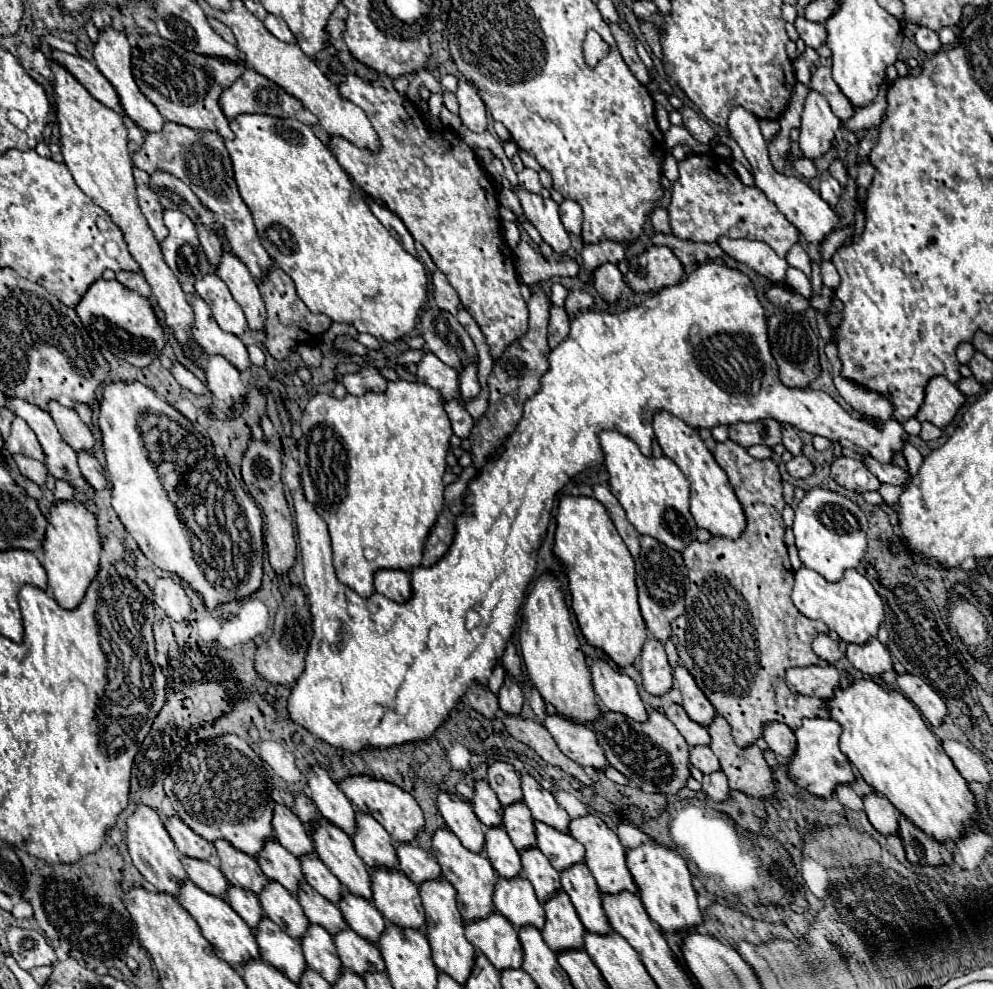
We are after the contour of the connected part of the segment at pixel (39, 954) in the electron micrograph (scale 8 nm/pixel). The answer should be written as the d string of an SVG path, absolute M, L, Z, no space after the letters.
M13 927L7 931L7 941L11 955L23 969L33 969L37 965L53 965L57 961L53 947L37 931Z

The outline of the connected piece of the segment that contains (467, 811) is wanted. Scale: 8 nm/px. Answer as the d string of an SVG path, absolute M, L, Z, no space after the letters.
M439 793L437 807L447 823L447 827L459 837L461 845L471 849L473 853L483 853L483 841L487 827L477 819L471 803L453 795L453 793Z

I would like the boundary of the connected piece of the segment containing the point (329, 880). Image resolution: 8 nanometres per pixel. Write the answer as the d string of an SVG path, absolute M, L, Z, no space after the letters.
M303 855L301 859L301 867L303 867L303 875L305 881L317 891L323 893L323 897L327 897L331 903L339 903L339 897L343 897L343 885L339 883L339 879L325 867L325 863L315 855Z

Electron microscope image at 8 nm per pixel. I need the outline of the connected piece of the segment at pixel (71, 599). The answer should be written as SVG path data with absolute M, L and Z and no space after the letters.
M61 501L51 509L45 543L43 543L43 569L49 579L49 589L63 609L77 609L83 601L87 585L97 577L99 555L101 555L101 535L97 529L95 515L87 511L79 501Z

